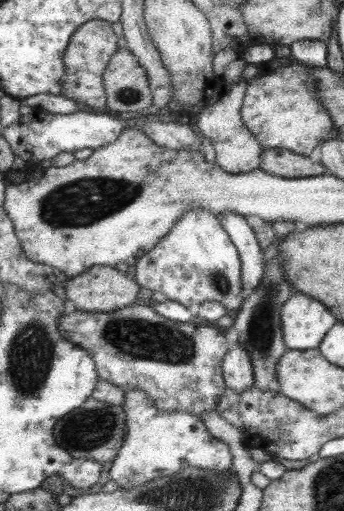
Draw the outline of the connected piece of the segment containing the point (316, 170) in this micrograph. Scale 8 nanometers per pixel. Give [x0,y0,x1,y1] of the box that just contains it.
[259,149,327,178]

